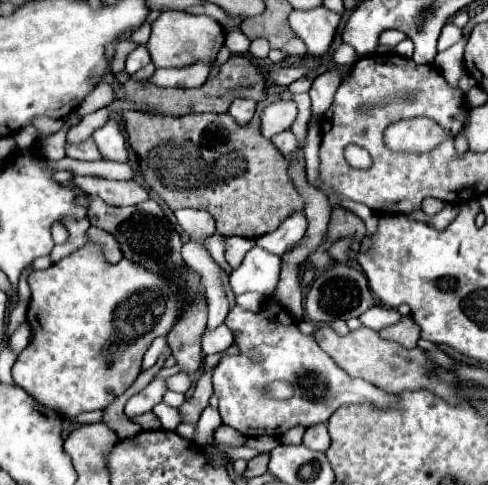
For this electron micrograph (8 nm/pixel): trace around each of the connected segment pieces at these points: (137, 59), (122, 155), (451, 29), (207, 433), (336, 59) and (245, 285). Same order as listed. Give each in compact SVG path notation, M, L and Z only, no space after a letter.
M138 46L136 50L132 50L126 58L126 72L134 74L136 70L144 68L146 64L150 64L150 54L146 50L146 46Z
M108 120L102 128L92 134L100 154L104 160L112 162L128 162L128 148L124 144L124 136L116 120Z
M448 22L448 24L442 28L442 34L440 34L440 38L438 38L438 50L446 50L446 48L452 46L454 42L458 42L460 36L462 36L462 30L460 30L458 26L454 26L454 24Z
M208 406L205 408L196 424L194 442L197 445L210 444L216 429L222 425L218 409Z
M340 44L334 52L332 52L332 62L334 64L352 64L352 62L356 62L356 52L354 52L354 48L352 46L348 46L348 44Z
M258 244L244 256L242 264L230 272L230 288L234 296L242 292L260 292L268 296L280 274L280 258L262 250Z

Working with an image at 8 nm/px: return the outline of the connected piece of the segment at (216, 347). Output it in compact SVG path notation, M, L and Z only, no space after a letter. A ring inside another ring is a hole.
M220 326L220 328L206 328L202 338L200 338L200 346L202 346L202 354L218 354L218 352L224 352L232 346L234 342L234 334L226 328L226 326Z

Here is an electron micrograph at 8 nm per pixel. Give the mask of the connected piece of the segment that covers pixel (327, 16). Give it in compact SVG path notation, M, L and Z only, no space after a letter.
M316 6L314 10L294 10L290 14L290 28L304 40L308 54L322 56L328 52L334 32L340 24L340 14Z

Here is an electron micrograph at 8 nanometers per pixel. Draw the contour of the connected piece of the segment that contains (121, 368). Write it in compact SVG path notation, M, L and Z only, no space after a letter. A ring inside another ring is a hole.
M86 244L74 254L62 258L46 270L32 272L28 276L32 290L26 322L32 328L30 344L20 352L12 366L12 378L42 406L58 410L62 416L78 416L80 412L102 410L116 396L120 396L140 374L142 358L150 342L158 336L166 336L174 326L182 296L204 296L200 278L188 266L176 276L174 282L166 282L162 276L148 272L146 268L122 258L118 264L108 264L98 246Z

